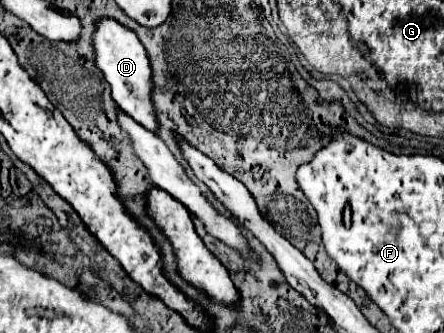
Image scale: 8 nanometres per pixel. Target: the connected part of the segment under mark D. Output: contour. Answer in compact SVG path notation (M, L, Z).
M110 17L96 19L94 33L92 33L92 49L94 49L94 63L104 73L104 79L110 83L112 99L116 101L116 105L132 119L136 119L140 125L144 125L148 131L156 131L156 119L150 103L152 69L150 69L146 49L138 41L136 33L126 25L118 23L116 19Z

